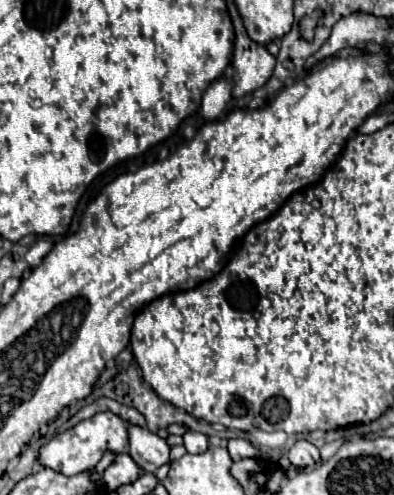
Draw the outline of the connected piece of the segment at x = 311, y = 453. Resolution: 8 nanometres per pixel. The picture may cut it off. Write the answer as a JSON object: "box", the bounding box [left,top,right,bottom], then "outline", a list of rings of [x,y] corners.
{"box":[287,441,321,467],"outline":[[[297,441],[289,453],[287,453],[289,461],[297,467],[315,467],[317,463],[321,463],[321,453],[319,453],[319,447],[315,447],[311,441]]]}

